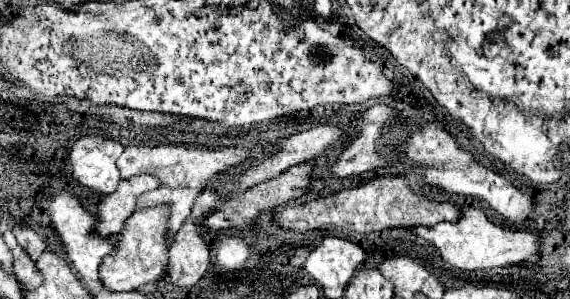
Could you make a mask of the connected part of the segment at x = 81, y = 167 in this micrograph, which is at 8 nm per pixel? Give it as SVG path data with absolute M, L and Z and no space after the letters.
M84 135L70 149L70 163L74 169L74 179L82 185L108 195L120 183L120 173L116 167L116 159L124 147L100 135Z

